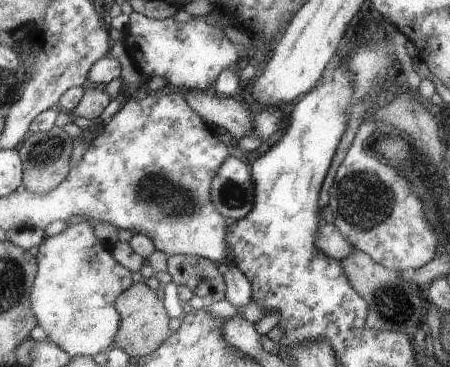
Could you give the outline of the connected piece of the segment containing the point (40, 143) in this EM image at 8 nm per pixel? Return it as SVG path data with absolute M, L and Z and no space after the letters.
M54 127L52 130L29 134L18 147L21 159L23 160L24 179L23 188L38 193L48 194L51 190L58 188L72 170L72 152L74 152L73 136L62 127Z

